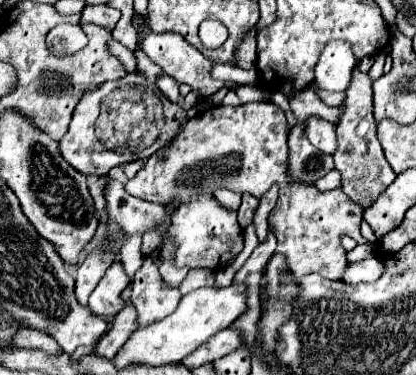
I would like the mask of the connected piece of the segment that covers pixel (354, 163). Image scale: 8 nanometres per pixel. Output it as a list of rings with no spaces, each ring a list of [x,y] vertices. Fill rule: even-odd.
[[[355,69],[355,77],[351,79],[347,91],[345,91],[345,99],[343,99],[343,113],[339,115],[337,121],[337,149],[335,149],[335,167],[341,173],[343,179],[343,191],[349,199],[353,199],[355,203],[359,203],[363,209],[369,207],[381,191],[387,189],[387,185],[393,183],[393,179],[397,177],[393,173],[393,169],[389,167],[389,163],[383,157],[383,149],[377,141],[375,129],[377,123],[373,119],[373,91],[371,91],[371,79],[367,73],[361,73]]]

